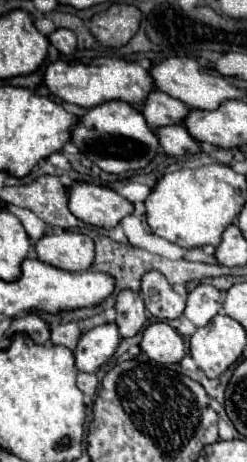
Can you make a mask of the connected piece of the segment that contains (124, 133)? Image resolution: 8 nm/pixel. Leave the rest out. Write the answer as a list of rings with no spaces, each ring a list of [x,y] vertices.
[[[106,102],[96,108],[90,108],[74,126],[72,142],[100,170],[110,172],[110,174],[122,174],[128,170],[146,168],[160,152],[158,136],[146,124],[142,110],[126,102]]]

